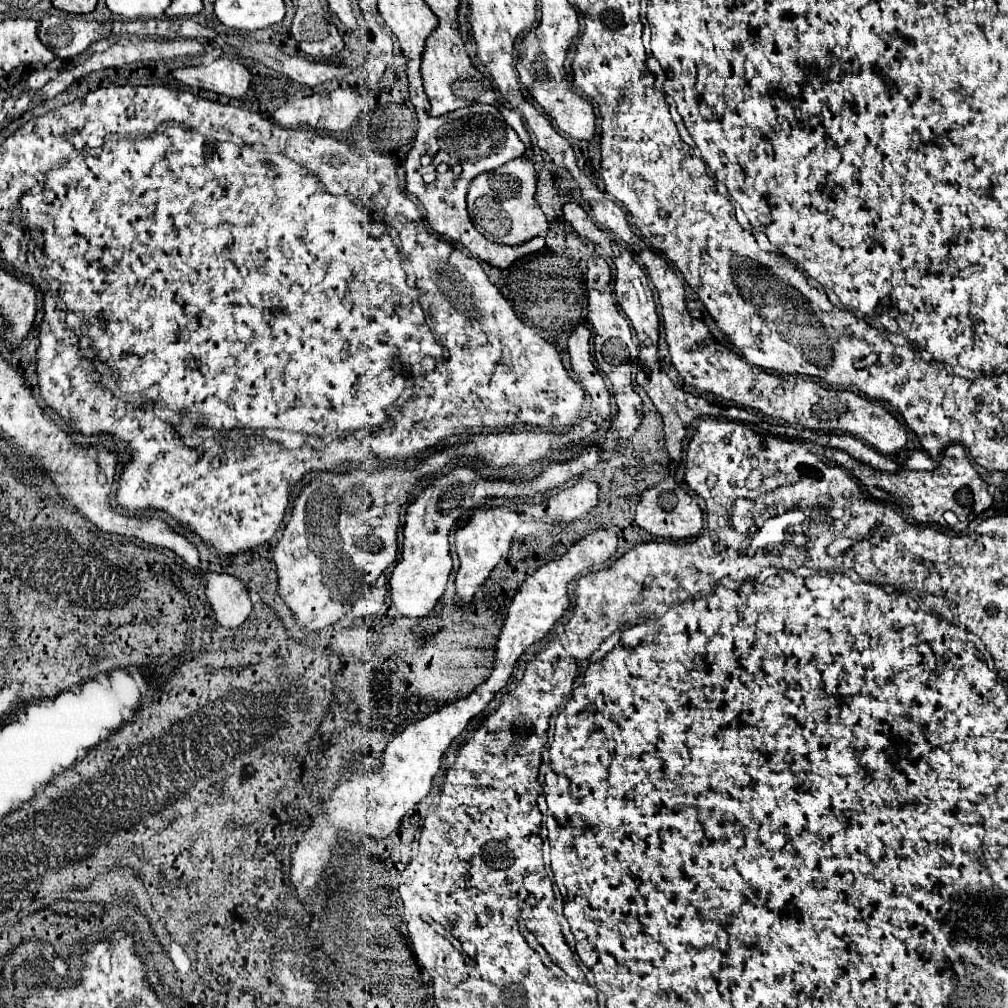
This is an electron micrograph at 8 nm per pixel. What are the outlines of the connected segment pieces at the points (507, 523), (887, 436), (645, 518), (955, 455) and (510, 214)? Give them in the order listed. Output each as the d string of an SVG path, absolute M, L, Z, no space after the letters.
M477 508L471 518L455 530L455 546L459 556L459 570L455 578L457 594L463 604L469 604L475 596L475 592L481 588L481 584L487 580L489 572L501 562L501 558L507 556L511 548L513 534L517 526L521 524L521 512L513 512L509 508Z
M587 190L583 194L583 200L591 206L593 218L597 224L607 228L609 232L617 234L621 240L627 240L629 246L639 246L641 252L647 252L647 256L639 256L643 266L649 272L651 282L657 288L659 302L661 302L661 316L663 316L663 330L665 340L669 344L669 354L673 360L673 366L681 374L681 378L695 386L697 390L713 392L725 400L731 400L735 404L743 404L745 408L753 408L757 412L763 412L769 418L779 418L789 424L797 424L801 428L809 430L825 430L825 432L841 432L851 434L855 438L861 438L869 446L877 448L881 454L897 454L905 442L907 442L907 430L905 426L895 420L895 416L881 404L865 398L859 392L851 390L837 390L837 388L825 388L809 378L795 378L795 376L777 376L767 370L761 370L757 366L751 366L741 354L725 348L719 344L707 324L703 320L695 320L685 306L685 288L675 274L675 270L669 266L667 260L653 254L641 238L637 238L627 222L627 214L623 208L619 208L617 202L609 200L599 190Z
M683 488L677 496L651 496L645 490L637 504L635 522L653 536L685 540L693 538L704 527L704 512L697 500Z
M951 444L945 454L941 456L941 462L935 470L925 472L895 472L895 474L885 474L881 470L869 468L861 464L859 460L853 460L847 452L835 450L835 448L825 448L825 456L833 460L837 466L849 470L865 488L867 492L879 500L879 502L893 502L897 504L903 514L911 516L915 522L925 522L925 524L945 524L943 512L953 510L959 518L959 530L965 528L975 516L983 514L993 506L993 496L987 490L987 482L981 480L977 470L971 466L965 448L959 444Z
M507 120L509 126L515 128L517 136L523 138L527 146L525 154L515 158L509 164L503 164L501 168L487 172L487 174L479 174L477 178L471 180L469 184L469 192L467 192L467 210L471 216L473 226L487 238L493 240L497 244L523 244L535 236L545 236L549 230L549 222L543 214L543 210L539 208L539 204L535 202L535 168L533 168L533 150L531 150L531 142L527 140L527 130L523 128L523 120Z

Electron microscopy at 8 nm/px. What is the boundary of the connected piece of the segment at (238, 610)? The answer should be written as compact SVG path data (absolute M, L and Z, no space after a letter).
M205 574L207 598L217 614L217 622L225 628L243 624L251 614L251 598L243 582L231 574Z

